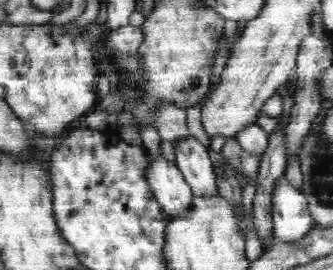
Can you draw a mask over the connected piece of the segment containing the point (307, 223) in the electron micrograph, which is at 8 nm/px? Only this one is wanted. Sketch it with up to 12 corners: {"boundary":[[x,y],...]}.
{"boundary":[[286,178],[270,195],[276,240],[314,228],[306,197]]}

